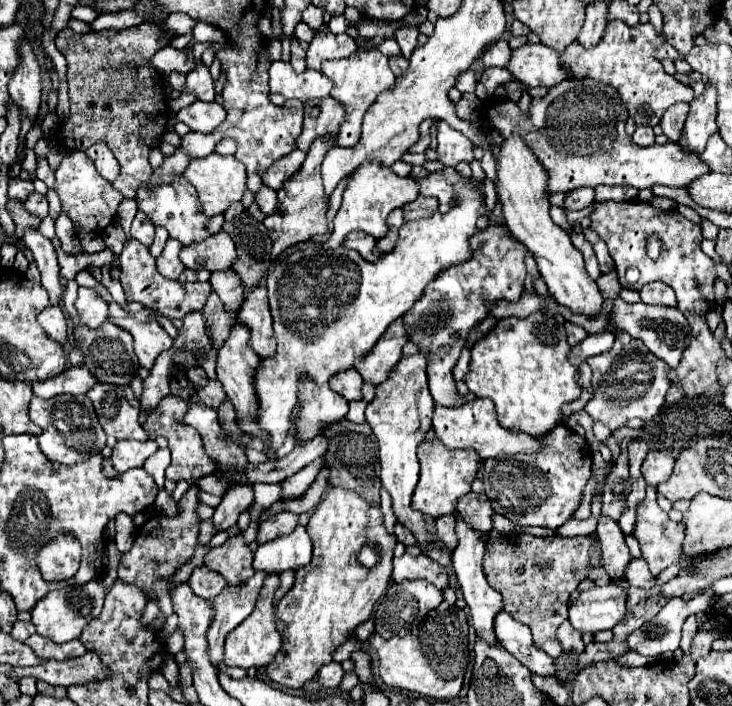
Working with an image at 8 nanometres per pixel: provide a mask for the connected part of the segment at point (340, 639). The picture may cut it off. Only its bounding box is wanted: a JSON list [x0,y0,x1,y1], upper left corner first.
[266,488,398,690]

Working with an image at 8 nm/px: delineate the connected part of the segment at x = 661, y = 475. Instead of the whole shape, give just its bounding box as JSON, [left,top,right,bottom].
[642,450,674,486]

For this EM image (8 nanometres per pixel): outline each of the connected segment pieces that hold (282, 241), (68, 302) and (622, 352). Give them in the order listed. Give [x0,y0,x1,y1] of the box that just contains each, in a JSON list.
[[264,138,334,260],[61,280,81,328],[584,330,670,432]]

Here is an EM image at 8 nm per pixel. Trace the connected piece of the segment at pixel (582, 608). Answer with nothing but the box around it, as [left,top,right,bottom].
[568,584,626,632]

